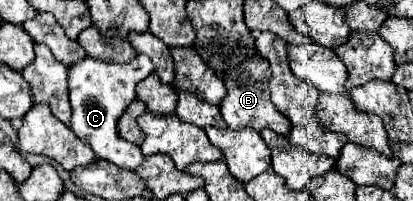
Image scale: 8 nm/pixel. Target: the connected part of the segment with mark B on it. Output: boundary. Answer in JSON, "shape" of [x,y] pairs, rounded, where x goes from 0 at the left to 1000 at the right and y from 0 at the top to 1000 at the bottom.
{"shape":[[[630,279],[596,289],[576,338],[542,368],[542,418],[547,418],[552,468],[533,517],[533,567],[562,647],[615,637],[630,657],[634,637],[659,637],[678,677],[702,667],[702,607],[692,597],[692,577],[683,577],[663,537],[663,517],[654,498],[649,398],[654,398],[654,318],[649,318],[649,299],[639,299]]]}

